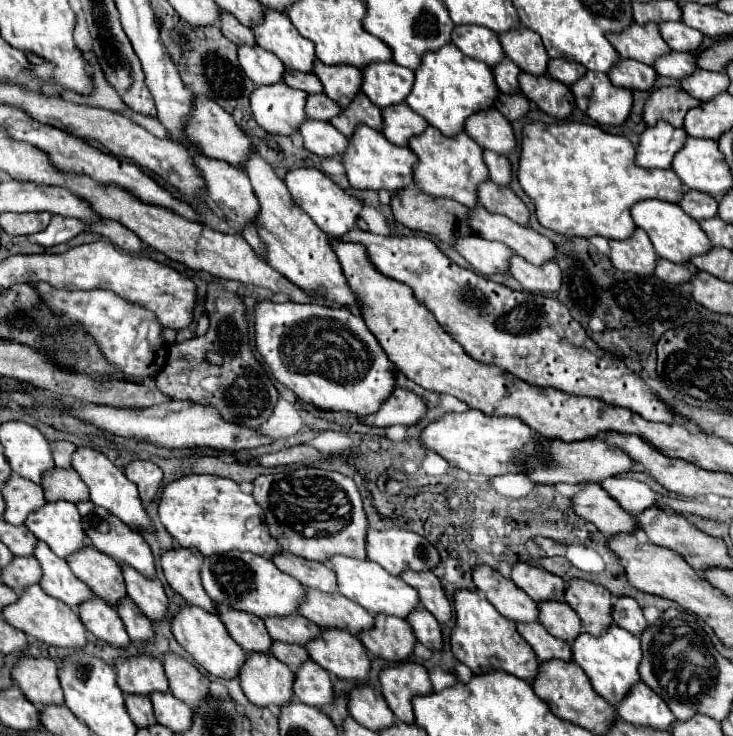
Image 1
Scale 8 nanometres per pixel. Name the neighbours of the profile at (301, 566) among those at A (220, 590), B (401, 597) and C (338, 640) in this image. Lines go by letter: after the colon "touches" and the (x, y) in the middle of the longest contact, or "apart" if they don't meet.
A: touches (287, 573)
B: touches (335, 574)
C: apart

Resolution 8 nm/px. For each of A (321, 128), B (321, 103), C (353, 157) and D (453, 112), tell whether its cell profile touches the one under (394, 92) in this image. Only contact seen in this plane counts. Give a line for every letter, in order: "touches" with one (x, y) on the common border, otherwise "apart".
A: apart
B: apart
C: apart
D: touches (412, 88)

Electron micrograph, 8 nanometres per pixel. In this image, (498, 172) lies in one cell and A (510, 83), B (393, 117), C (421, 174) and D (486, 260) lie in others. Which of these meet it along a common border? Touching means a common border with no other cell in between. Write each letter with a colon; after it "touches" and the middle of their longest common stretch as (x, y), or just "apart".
A: apart
B: apart
C: touches (486, 164)
D: apart

